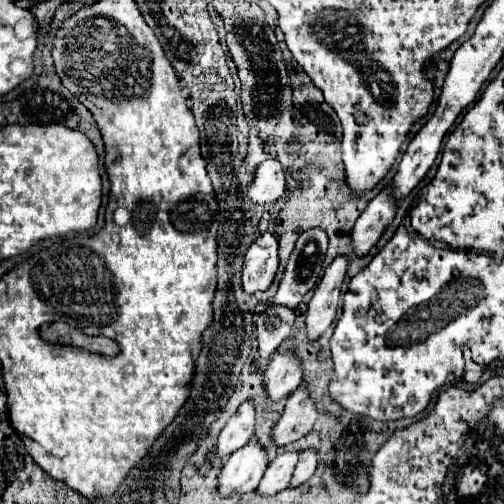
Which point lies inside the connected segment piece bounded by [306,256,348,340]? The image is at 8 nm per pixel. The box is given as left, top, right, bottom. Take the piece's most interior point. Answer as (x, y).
(321, 312)

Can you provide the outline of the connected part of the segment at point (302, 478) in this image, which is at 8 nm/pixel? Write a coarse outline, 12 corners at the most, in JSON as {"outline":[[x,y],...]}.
{"outline":[[318,450],[300,454],[290,486],[304,484],[318,466]]}

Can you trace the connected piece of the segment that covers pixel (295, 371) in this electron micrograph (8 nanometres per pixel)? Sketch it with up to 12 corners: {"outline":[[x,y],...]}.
{"outline":[[296,350],[276,352],[266,370],[270,400],[302,382]]}

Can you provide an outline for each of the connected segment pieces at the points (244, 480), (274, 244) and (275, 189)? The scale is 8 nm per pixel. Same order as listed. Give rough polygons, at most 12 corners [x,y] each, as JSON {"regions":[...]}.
{"regions":[[[256,438],[230,454],[220,496],[256,490],[268,452]],[[254,238],[244,256],[244,292],[268,290],[280,266],[278,240]],[[270,158],[256,170],[250,200],[268,204],[286,192],[284,166]]]}

